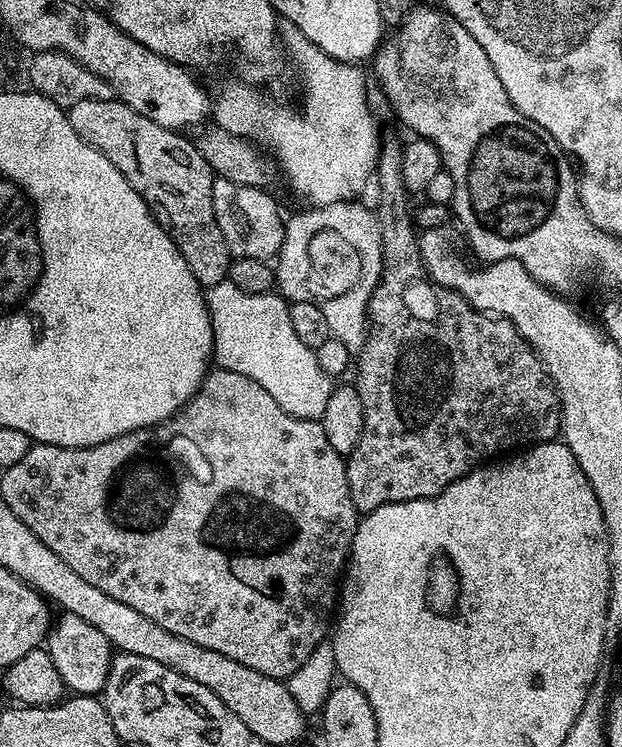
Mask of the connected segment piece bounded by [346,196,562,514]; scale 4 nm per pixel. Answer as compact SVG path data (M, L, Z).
M384 196L384 208L374 208L374 211L380 220L380 229L382 229L384 239L384 269L368 303L368 330L364 337L363 347L358 352L358 363L355 365L357 368L354 383L362 398L364 429L358 442L346 456L348 465L346 478L350 486L350 498L354 502L357 513L360 514L373 512L378 510L378 506L386 506L394 502L430 500L455 480L461 480L467 472L481 467L489 458L504 454L499 454L499 452L504 452L507 448L519 449L521 446L546 444L555 441L562 432L560 396L556 393L556 386L548 377L548 372L536 351L524 341L520 331L503 316L479 312L466 296L458 295L452 288L443 288L426 275L424 259L420 256L418 232L416 236L414 230L414 220L404 220L404 216L400 216L400 208L396 208L396 200L392 200L392 196Z

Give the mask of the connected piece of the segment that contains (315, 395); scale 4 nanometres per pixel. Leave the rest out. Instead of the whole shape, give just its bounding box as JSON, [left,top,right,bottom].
[206,279,334,420]

